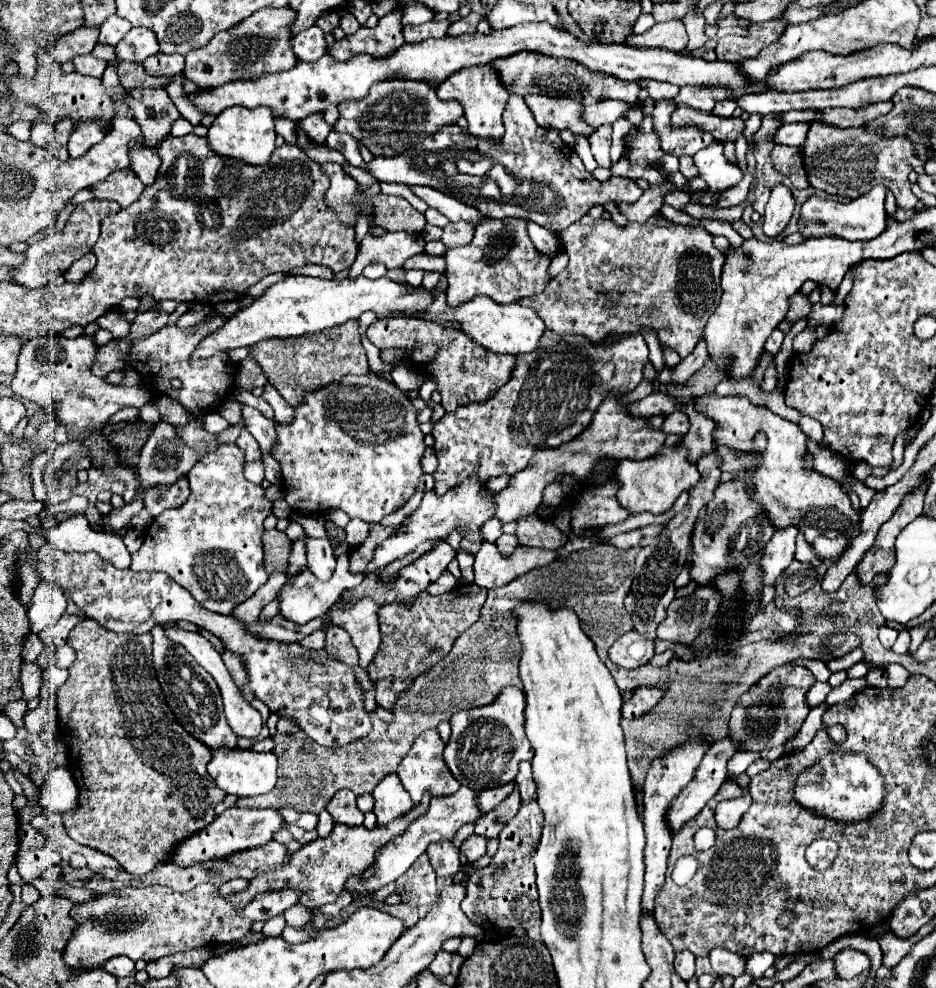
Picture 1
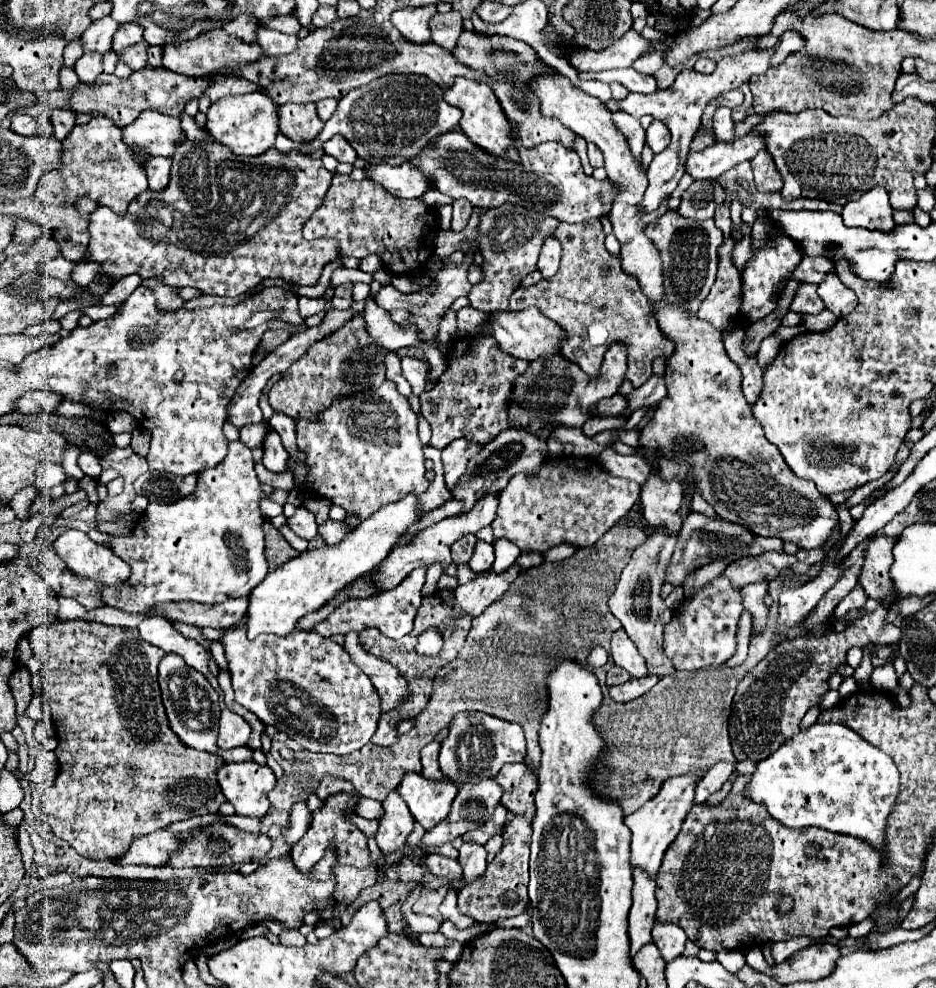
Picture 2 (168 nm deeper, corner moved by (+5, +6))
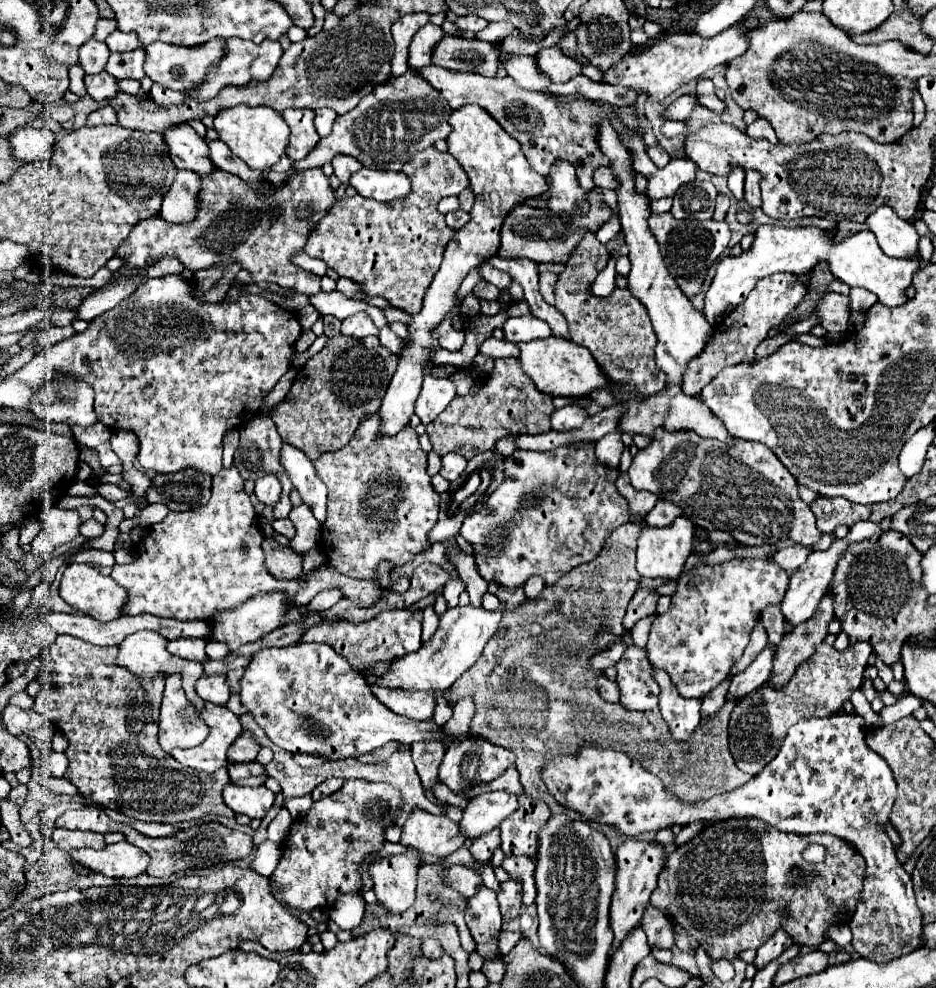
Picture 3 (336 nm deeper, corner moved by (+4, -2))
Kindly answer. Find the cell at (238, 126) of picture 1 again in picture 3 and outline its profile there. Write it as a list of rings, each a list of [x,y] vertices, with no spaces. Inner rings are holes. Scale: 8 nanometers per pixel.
[[[230,107],[220,111],[214,119],[214,129],[220,139],[230,147],[234,155],[244,159],[252,169],[270,169],[286,151],[288,145],[288,125],[282,115],[268,107]]]

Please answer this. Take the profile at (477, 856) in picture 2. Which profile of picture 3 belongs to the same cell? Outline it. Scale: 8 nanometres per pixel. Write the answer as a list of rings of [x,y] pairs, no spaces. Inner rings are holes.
[[[480,887],[474,897],[468,899],[466,909],[466,925],[476,941],[476,951],[490,961],[500,959],[498,951],[498,935],[502,925],[502,915],[498,909],[496,893],[488,887]]]

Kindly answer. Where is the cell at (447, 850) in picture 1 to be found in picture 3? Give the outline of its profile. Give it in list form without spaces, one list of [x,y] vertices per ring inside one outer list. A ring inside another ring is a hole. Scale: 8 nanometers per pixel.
[[[454,865],[448,871],[448,883],[466,899],[470,899],[476,893],[476,887],[482,885],[482,877],[464,865]]]

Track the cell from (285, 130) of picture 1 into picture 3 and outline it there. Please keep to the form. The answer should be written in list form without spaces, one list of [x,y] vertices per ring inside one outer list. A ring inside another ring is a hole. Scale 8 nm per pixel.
[[[144,51],[112,53],[106,63],[106,73],[116,79],[142,79],[144,77]]]

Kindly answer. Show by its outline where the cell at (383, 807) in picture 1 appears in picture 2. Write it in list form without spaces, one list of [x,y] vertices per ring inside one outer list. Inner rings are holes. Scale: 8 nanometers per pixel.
[[[389,791],[389,795],[383,801],[383,815],[377,819],[377,845],[383,853],[397,851],[405,843],[407,835],[413,831],[415,819],[411,819],[411,813],[407,811],[407,805],[403,803],[401,795],[397,791]]]

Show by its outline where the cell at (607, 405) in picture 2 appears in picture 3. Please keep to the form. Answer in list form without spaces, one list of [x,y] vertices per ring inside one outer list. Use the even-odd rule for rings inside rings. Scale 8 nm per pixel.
[[[566,405],[552,413],[552,429],[566,431],[572,427],[580,427],[586,419],[588,419],[588,415],[580,405]]]

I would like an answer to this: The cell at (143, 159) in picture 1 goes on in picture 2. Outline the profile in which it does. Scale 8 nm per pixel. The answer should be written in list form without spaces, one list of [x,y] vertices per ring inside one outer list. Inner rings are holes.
[[[149,157],[147,161],[141,163],[141,167],[147,173],[151,191],[159,191],[159,189],[167,187],[169,169],[171,169],[171,159],[169,157]]]

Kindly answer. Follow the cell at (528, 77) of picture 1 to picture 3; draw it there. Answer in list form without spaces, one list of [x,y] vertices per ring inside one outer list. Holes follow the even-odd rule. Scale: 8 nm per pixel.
[[[444,35],[444,39],[440,39],[440,43],[432,49],[432,65],[460,73],[494,77],[498,69],[498,55],[488,41]]]

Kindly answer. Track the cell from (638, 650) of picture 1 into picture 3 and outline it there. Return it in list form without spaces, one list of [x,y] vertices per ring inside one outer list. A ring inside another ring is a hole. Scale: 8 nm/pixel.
[[[630,645],[622,659],[616,663],[618,669],[618,703],[628,711],[650,711],[658,707],[660,687],[654,681],[648,657],[644,649]]]

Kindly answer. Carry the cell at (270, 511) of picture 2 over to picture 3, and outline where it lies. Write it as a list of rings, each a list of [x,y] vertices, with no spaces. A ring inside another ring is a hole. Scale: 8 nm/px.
[[[284,443],[282,447],[280,461],[286,467],[294,489],[300,493],[302,503],[310,507],[318,523],[324,523],[326,521],[326,485],[318,479],[312,461],[300,449],[290,447],[288,443]]]

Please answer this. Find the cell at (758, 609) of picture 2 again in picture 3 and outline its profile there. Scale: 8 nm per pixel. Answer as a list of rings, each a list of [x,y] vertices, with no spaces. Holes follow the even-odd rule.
[[[758,621],[756,627],[754,627],[754,631],[752,631],[752,635],[750,635],[750,643],[748,643],[744,655],[732,665],[732,671],[730,671],[728,677],[734,677],[736,673],[744,671],[744,669],[756,659],[756,655],[760,655],[760,651],[762,651],[764,647],[766,647],[766,631],[764,631],[762,623]]]

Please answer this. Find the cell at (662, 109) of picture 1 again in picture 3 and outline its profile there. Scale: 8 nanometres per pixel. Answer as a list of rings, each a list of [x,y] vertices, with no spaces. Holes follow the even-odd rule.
[[[656,145],[656,147],[648,147],[648,157],[652,159],[652,163],[654,163],[656,167],[666,167],[666,165],[670,163],[668,153],[666,153],[660,145]]]

